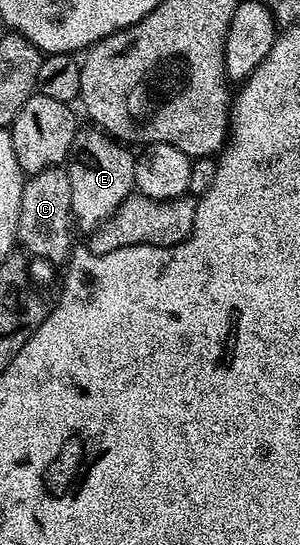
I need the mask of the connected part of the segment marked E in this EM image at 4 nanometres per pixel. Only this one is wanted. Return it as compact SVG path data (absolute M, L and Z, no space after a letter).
M86 125L74 135L73 154L78 163L71 162L68 170L72 181L72 215L86 233L96 230L135 190L135 152L127 144L110 138L105 131Z

